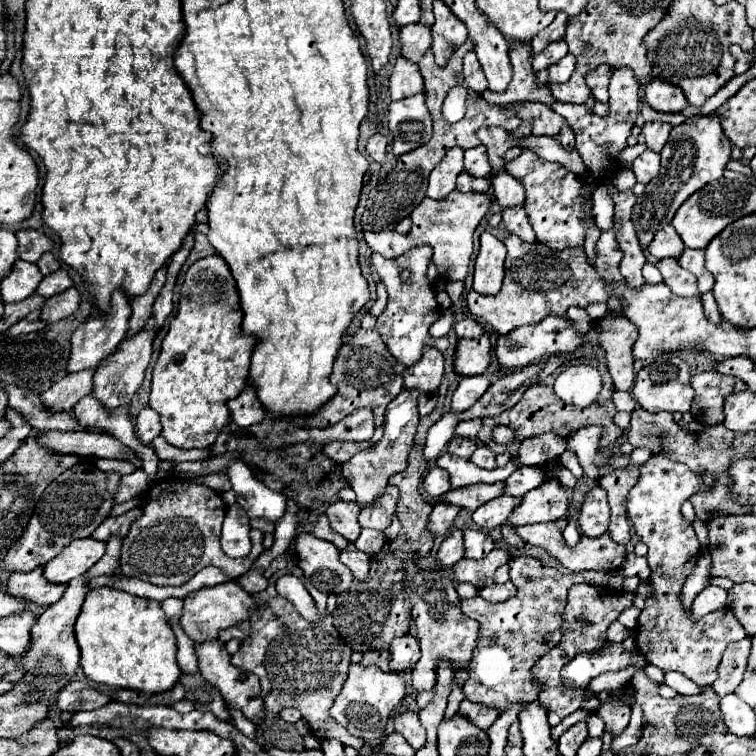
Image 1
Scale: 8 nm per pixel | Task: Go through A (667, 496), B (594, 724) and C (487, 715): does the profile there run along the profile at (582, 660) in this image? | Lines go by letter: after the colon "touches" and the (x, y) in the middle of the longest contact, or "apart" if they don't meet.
A: touches (643, 655)
B: apart
C: apart

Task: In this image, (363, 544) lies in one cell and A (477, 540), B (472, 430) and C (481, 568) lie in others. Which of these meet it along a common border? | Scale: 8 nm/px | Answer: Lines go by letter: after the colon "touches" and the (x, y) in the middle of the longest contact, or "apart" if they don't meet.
A: apart
B: apart
C: apart

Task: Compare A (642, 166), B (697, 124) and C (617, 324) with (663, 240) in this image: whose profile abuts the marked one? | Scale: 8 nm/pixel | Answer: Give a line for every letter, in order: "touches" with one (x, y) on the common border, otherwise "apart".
A: apart
B: touches (654, 234)
C: apart

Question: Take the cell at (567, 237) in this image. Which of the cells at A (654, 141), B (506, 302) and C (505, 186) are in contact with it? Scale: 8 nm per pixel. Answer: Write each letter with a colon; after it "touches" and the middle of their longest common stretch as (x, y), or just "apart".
A: apart
B: touches (557, 250)
C: touches (518, 183)

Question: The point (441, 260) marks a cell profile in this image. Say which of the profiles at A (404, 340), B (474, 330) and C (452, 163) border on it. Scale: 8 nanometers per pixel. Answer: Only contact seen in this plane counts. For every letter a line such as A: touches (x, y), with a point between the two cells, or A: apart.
A: touches (408, 250)
B: apart
C: touches (439, 198)

